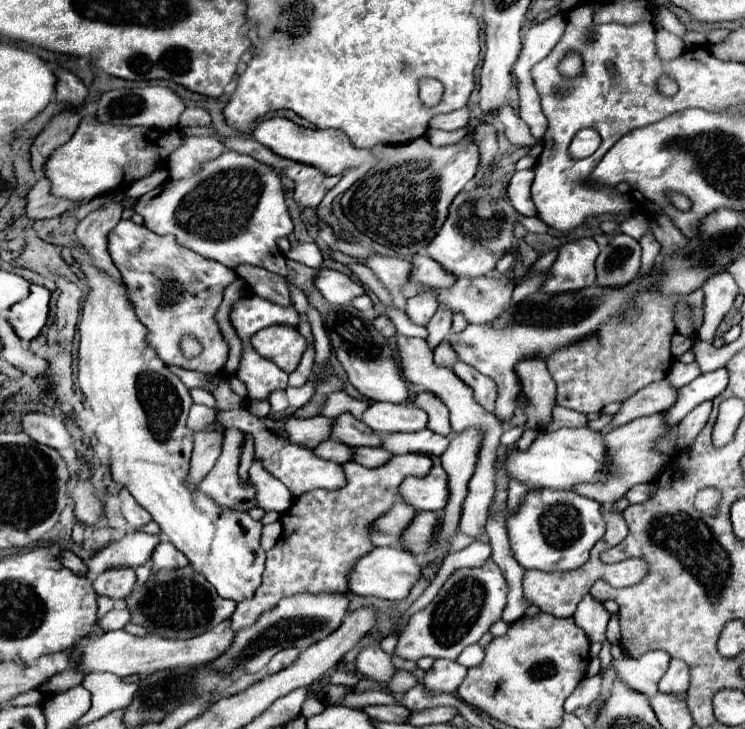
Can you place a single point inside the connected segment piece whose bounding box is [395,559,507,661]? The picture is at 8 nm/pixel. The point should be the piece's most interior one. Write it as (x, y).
(471, 600)

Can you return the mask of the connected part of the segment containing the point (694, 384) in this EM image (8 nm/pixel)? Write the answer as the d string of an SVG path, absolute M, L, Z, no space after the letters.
M715 369L711 373L699 375L695 381L691 381L689 385L679 389L677 403L671 409L667 409L667 421L679 423L699 403L723 393L723 389L727 387L727 381L729 381L727 369Z

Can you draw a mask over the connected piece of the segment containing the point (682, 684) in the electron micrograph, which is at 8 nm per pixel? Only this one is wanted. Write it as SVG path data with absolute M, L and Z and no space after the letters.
M671 659L667 673L659 681L659 691L661 693L683 693L689 687L689 671L687 663L681 659Z

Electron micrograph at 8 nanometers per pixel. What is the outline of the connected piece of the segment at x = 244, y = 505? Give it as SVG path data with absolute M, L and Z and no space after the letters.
M227 429L223 441L223 453L215 467L199 483L199 489L209 495L221 507L235 507L239 511L249 511L257 507L255 487L251 481L239 479L239 457L241 457L243 433L239 429Z

